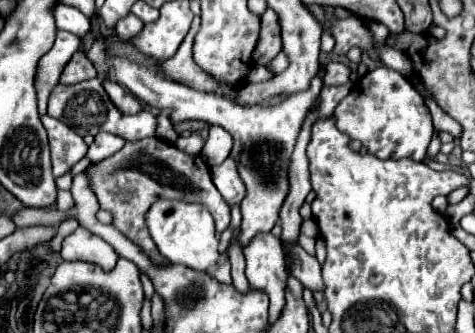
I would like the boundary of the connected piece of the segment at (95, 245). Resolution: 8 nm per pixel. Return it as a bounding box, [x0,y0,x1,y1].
[60,227,118,271]

